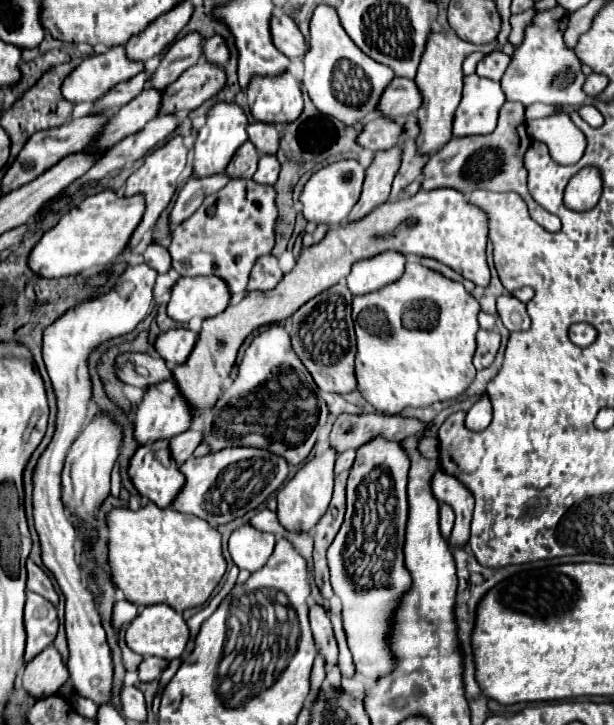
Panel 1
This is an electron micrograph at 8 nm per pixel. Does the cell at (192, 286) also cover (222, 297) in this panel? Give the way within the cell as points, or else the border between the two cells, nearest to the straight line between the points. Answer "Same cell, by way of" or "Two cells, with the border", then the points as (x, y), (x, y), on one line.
Same cell, by way of (207, 294)

